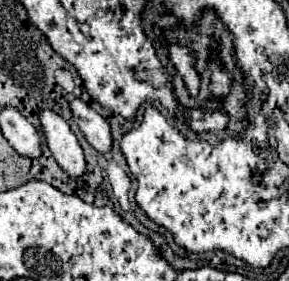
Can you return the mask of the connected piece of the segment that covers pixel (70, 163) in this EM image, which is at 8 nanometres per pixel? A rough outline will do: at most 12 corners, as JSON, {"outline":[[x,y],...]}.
{"outline":[[48,108],[38,120],[54,160],[68,176],[86,168],[70,126]]}

